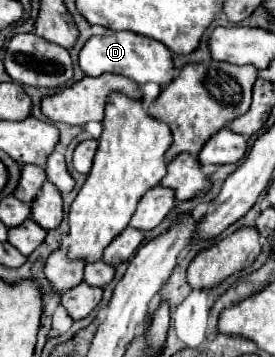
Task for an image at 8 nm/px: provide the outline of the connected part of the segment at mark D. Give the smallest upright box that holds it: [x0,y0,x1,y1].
[79,31,175,85]

